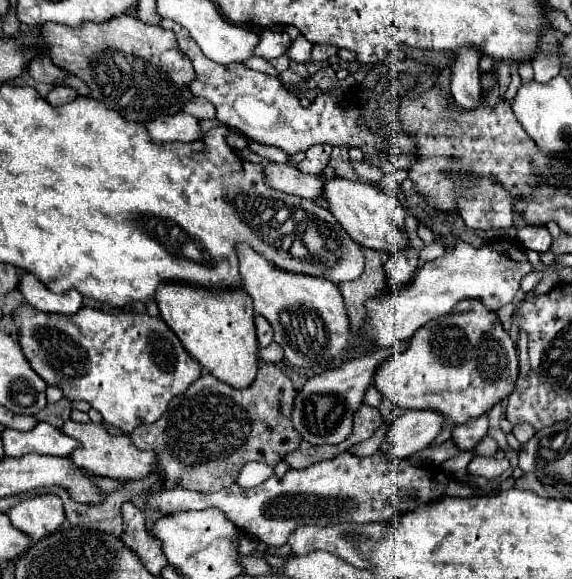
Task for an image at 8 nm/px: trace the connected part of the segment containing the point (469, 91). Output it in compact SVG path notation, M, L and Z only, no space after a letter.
M464 48L456 56L456 62L450 74L450 88L458 108L474 110L482 100L478 62L480 62L480 52L476 48Z

